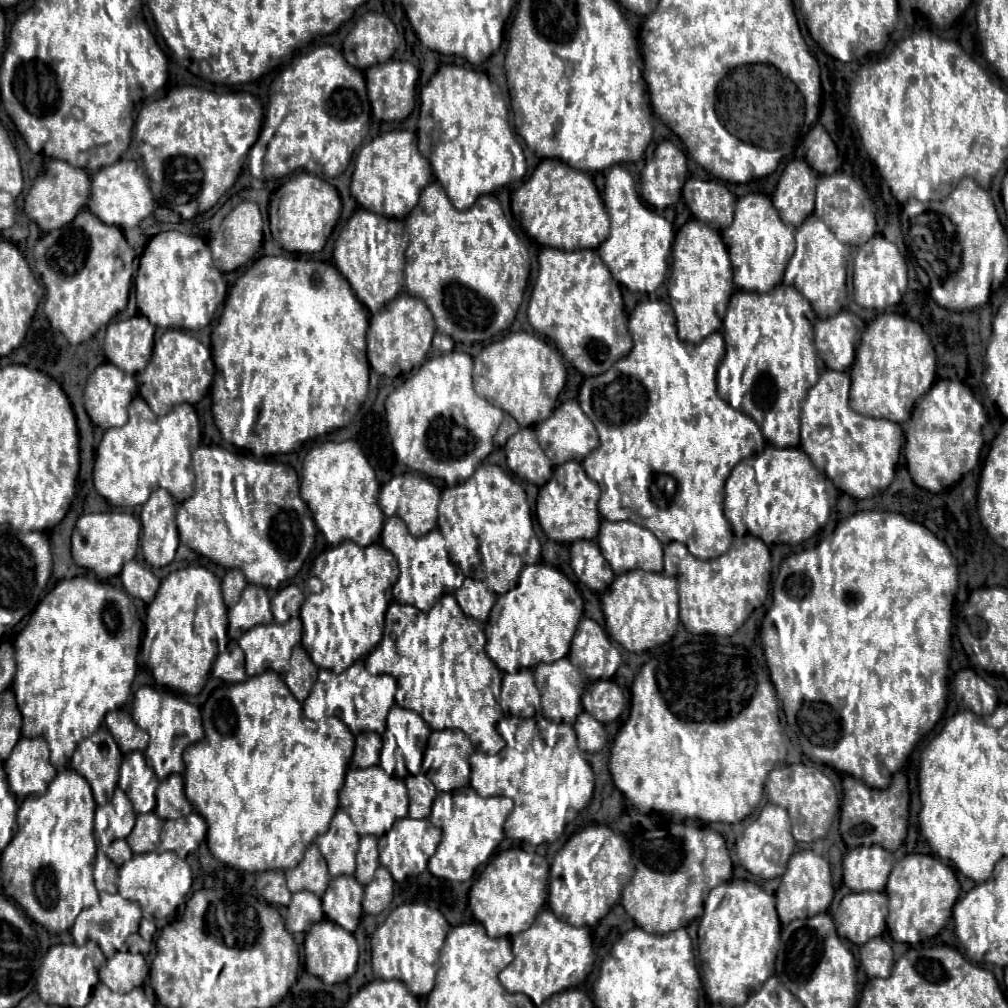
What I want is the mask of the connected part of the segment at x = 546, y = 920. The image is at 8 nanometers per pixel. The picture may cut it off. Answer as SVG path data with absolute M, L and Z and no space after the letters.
M543 909L535 923L511 939L515 959L499 973L501 985L509 993L527 995L535 1007L541 1007L551 995L577 987L593 969L593 943L589 927L573 927L557 919L551 909Z

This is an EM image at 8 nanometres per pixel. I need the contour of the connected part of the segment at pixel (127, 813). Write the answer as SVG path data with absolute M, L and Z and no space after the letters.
M117 787L115 795L95 811L95 837L101 847L115 839L125 839L135 825L135 811L127 795Z

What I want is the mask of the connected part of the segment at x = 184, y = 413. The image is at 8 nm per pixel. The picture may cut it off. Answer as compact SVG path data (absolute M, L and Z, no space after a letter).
M135 397L129 407L127 425L107 429L97 447L93 469L95 489L115 507L143 505L159 487L167 489L173 499L181 503L193 493L195 475L191 456L200 439L200 422L189 403L181 403L171 413L157 417L141 397Z

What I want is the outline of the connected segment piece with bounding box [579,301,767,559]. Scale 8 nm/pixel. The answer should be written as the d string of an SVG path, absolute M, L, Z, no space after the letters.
M645 301L629 317L633 340L631 353L613 367L625 377L625 389L619 389L619 373L609 369L603 375L589 377L581 385L581 409L593 421L601 445L587 455L583 468L599 483L599 513L609 521L633 521L647 527L661 543L679 541L687 545L697 559L715 559L723 555L733 539L733 529L723 515L725 481L733 467L751 453L764 450L767 443L757 423L727 405L717 393L717 367L725 353L720 332L711 333L701 343L681 341L675 329L675 315L667 301Z

